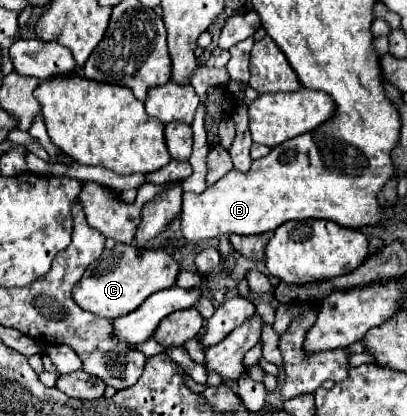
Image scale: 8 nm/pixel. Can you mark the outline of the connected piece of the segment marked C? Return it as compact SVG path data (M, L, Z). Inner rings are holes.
M116 243L114 249L104 249L104 253L84 271L82 279L72 289L72 297L84 311L106 319L116 319L136 311L152 293L172 287L178 273L180 265L162 249L140 251L134 245Z

